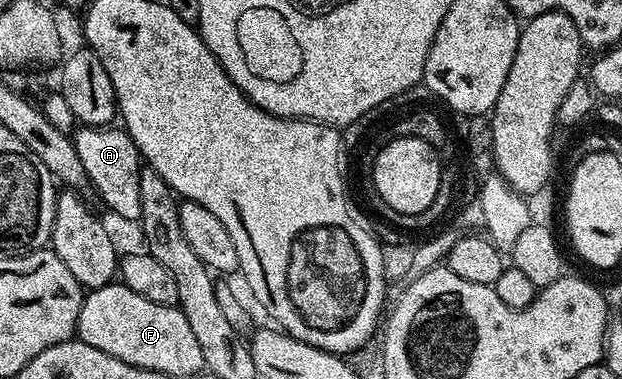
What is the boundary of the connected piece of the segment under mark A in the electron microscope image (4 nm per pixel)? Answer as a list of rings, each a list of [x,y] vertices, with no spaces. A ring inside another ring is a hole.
[[[115,125],[105,127],[80,126],[74,132],[77,157],[81,157],[81,165],[85,165],[90,186],[95,187],[103,203],[115,215],[123,219],[138,220],[141,213],[141,185],[139,173],[141,156],[137,145],[127,135],[126,130]]]

